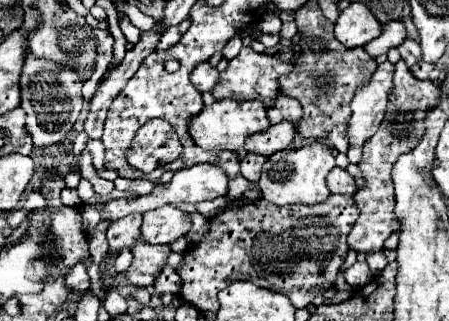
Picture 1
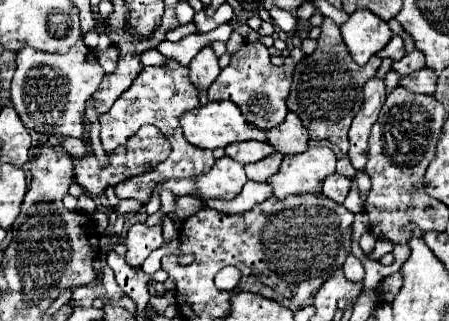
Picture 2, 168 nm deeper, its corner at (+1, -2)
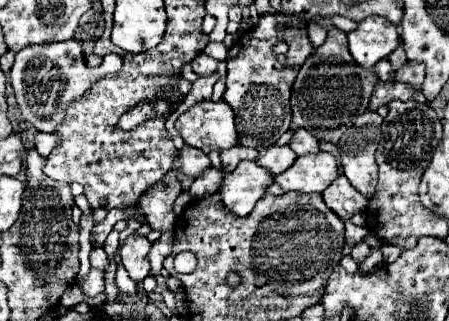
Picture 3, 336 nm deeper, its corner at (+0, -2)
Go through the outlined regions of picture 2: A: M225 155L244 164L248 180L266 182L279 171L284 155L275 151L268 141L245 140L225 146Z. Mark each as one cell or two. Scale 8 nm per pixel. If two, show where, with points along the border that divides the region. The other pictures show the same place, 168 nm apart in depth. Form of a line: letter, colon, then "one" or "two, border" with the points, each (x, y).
A: two, border (276, 151), (262, 159), (244, 165)

